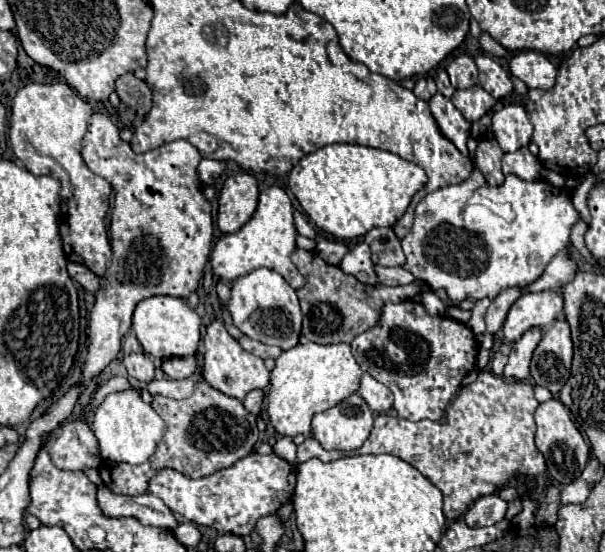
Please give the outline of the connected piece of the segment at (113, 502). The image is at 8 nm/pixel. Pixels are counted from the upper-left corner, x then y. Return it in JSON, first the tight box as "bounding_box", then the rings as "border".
{"bounding_box":[97,486,177,530],"border":[[[107,486],[97,488],[97,504],[101,506],[105,516],[133,516],[143,526],[159,526],[173,530],[177,526],[175,516],[163,504],[161,498],[153,494],[139,494],[139,496],[121,496],[113,494]]]}

